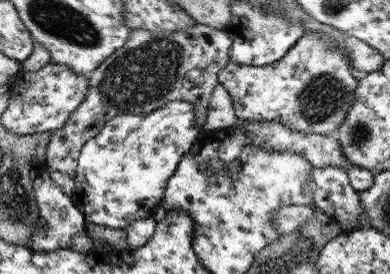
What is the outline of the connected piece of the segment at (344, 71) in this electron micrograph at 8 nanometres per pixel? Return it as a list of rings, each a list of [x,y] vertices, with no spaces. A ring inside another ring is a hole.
[[[306,32],[280,61],[267,66],[230,62],[217,80],[232,96],[238,121],[280,122],[302,134],[331,136],[348,114],[357,88],[358,74],[349,66],[347,56],[336,38]]]

